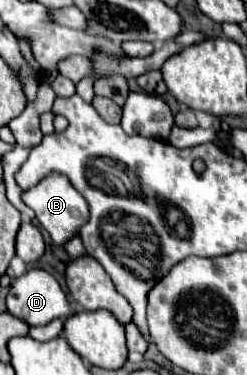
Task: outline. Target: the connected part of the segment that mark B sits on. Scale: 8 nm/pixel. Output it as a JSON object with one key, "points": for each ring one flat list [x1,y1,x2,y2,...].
{"points":[[50,173,36,187,24,191,22,201,36,213,36,219,50,233,54,245,60,245,60,247,66,241,70,241,74,235,78,235,80,227,84,223,88,223,88,219,90,219,86,199,74,189,70,179,66,179,66,175,60,175,60,173]]}

